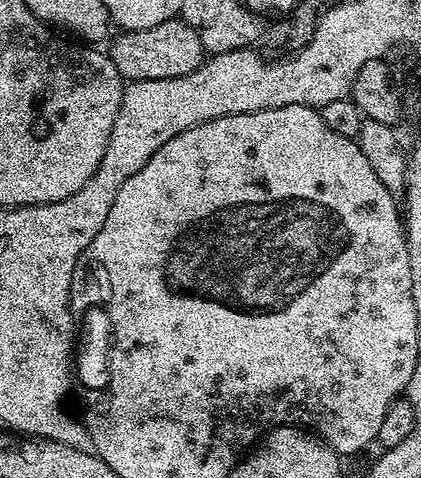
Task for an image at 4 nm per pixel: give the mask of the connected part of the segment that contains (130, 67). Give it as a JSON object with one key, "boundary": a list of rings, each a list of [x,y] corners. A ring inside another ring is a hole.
{"boundary":[[[178,16],[171,20],[163,20],[163,24],[155,24],[155,28],[121,30],[118,38],[113,38],[108,43],[109,58],[126,83],[187,76],[202,66],[207,55],[198,27],[188,26],[183,19],[184,17]]]}

